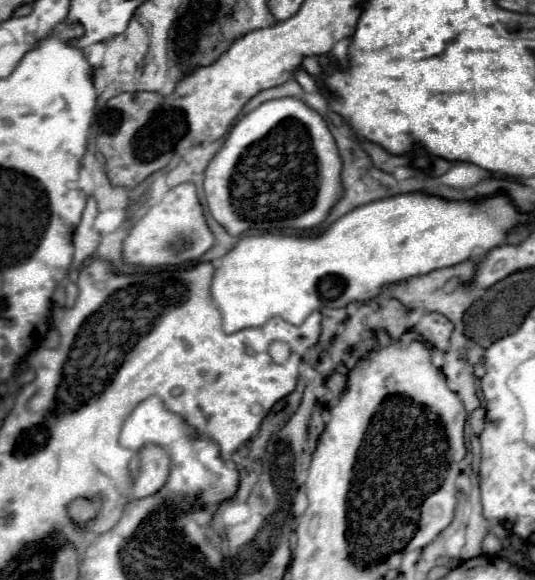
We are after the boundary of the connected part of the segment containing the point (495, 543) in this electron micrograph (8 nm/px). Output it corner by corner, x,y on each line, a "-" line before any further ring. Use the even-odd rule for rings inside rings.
487,533
485,539
483,539
483,553
487,553
487,555
497,555
501,549
503,549
501,539
499,539
495,533

